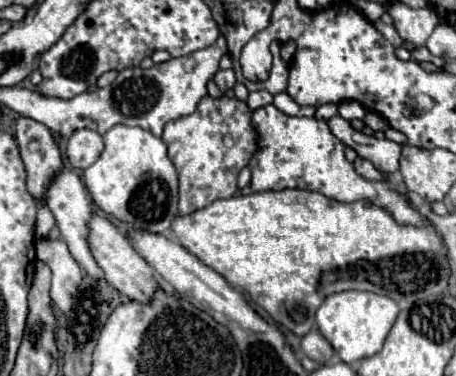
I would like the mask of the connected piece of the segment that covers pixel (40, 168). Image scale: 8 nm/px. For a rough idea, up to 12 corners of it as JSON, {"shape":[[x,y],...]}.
{"shape":[[18,117],[16,141],[28,193],[46,203],[46,183],[64,167],[48,127]]}

